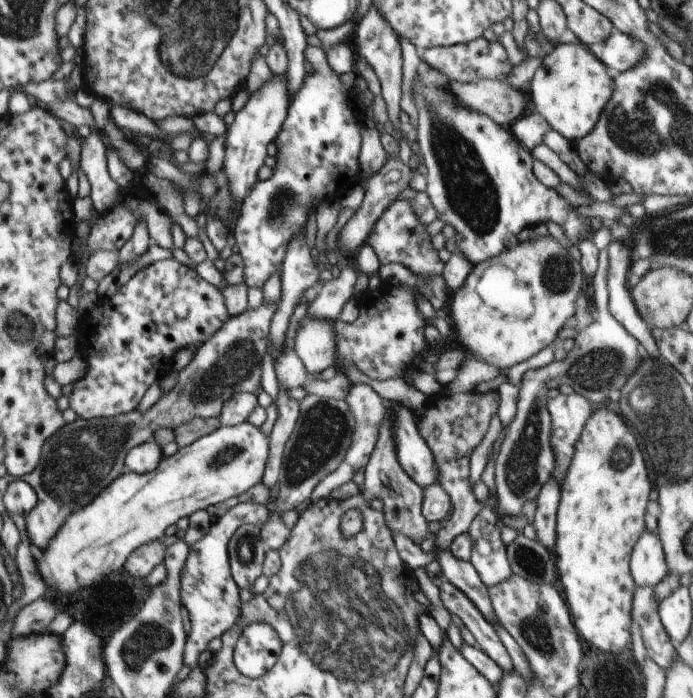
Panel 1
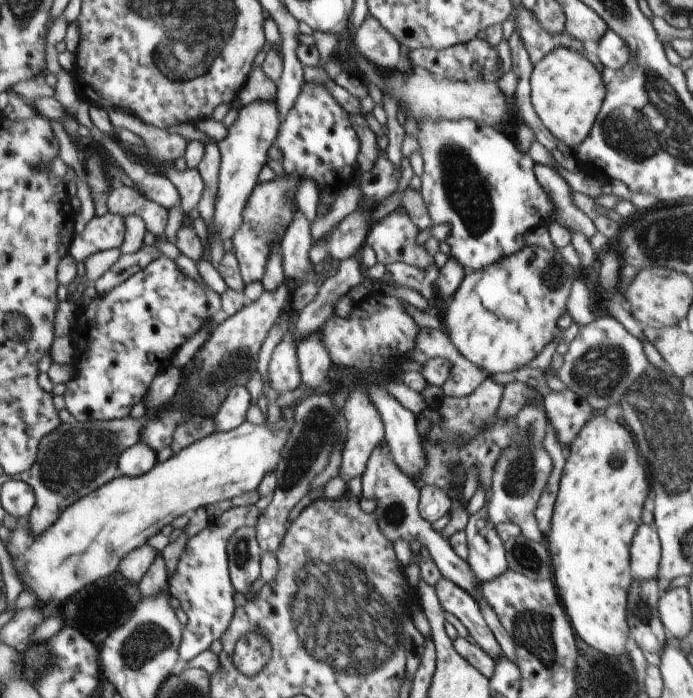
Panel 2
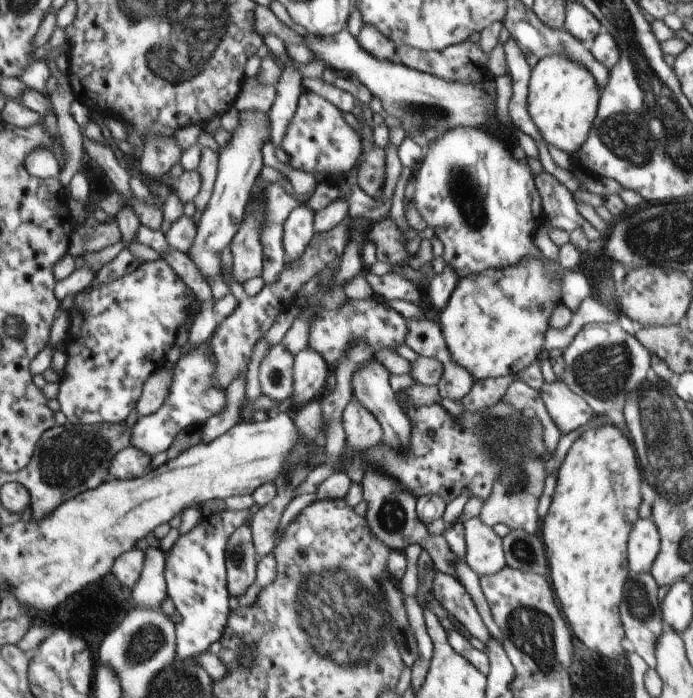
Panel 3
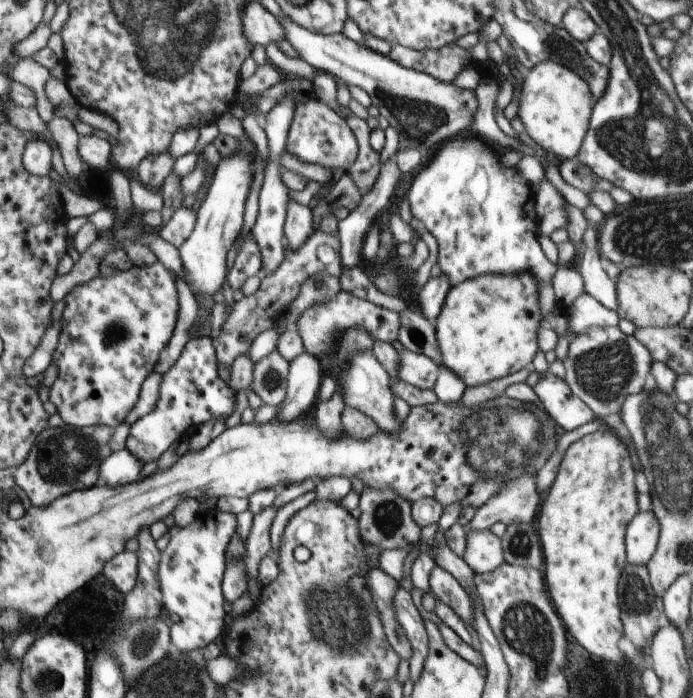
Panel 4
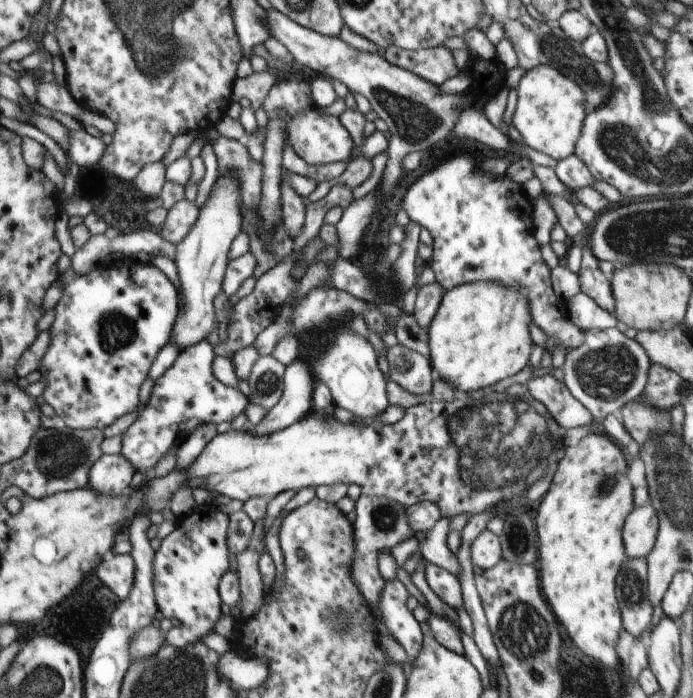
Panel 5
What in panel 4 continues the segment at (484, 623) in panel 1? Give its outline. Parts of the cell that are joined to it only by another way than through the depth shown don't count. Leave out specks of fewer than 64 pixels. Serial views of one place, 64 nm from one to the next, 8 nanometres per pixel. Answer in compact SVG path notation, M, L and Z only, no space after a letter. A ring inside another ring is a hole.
M436 565L430 573L429 586L431 593L442 604L450 606L464 623L474 627L475 616L473 602L467 594L467 590L443 568Z

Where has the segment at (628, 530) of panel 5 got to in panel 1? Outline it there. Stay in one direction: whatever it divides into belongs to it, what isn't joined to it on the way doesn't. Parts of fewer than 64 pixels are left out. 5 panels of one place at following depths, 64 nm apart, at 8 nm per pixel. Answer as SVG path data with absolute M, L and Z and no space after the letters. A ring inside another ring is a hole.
M647 528L634 545L629 567L636 587L654 588L669 572L662 541Z

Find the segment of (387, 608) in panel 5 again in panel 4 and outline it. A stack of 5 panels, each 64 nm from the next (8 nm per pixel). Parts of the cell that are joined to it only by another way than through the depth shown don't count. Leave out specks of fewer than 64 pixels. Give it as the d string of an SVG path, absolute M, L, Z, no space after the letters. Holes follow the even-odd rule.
M399 585L394 597L396 620L400 631L410 639L413 655L409 660L409 678L416 682L421 675L429 651L429 638L425 629L425 620L412 601L412 595Z

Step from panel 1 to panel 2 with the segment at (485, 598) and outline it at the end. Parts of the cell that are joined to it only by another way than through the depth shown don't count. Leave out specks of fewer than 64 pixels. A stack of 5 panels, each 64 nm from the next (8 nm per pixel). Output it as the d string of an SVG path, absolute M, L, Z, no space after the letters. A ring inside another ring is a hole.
M384 442L378 445L370 454L365 471L362 474L362 493L364 498L371 498L378 502L374 513L378 515L378 524L382 533L393 543L398 539L407 538L418 540L431 553L431 559L438 565L440 572L448 580L454 581L471 597L478 601L482 597L481 581L471 569L467 560L462 560L450 546L449 540L440 532L434 531L431 523L425 521L419 513L419 498L421 489L412 477L404 474L385 450Z

